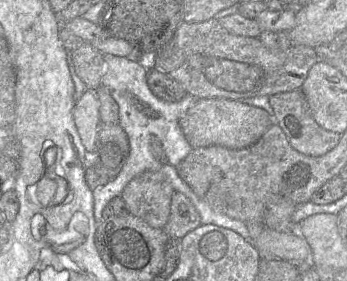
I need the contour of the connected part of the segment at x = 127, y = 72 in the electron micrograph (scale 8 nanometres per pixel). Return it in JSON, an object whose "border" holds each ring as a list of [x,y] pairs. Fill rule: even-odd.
{"border":[[[105,56],[105,69],[102,76],[102,86],[109,92],[118,105],[118,124],[122,127],[129,140],[129,155],[121,171],[112,181],[92,191],[94,198],[94,218],[96,223],[101,221],[104,207],[114,197],[121,196],[124,187],[136,176],[147,171],[159,171],[168,180],[174,192],[184,194],[194,205],[201,224],[212,224],[230,229],[239,234],[243,239],[250,241],[250,234],[246,224],[242,221],[232,219],[225,214],[215,212],[206,202],[198,198],[190,187],[180,178],[177,173],[177,165],[193,149],[179,126],[179,119],[192,107],[196,98],[186,95],[178,102],[165,102],[156,98],[149,90],[146,83],[147,68],[123,57]],[[160,141],[167,156],[167,163],[162,164],[153,157],[151,143]]]}

